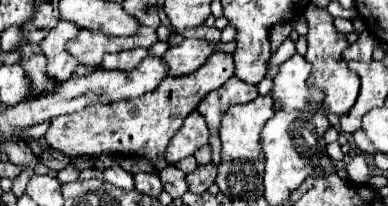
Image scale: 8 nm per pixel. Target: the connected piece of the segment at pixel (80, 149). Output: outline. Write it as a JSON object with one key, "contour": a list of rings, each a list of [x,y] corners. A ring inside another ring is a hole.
{"contour":[[[216,52],[202,68],[186,76],[168,76],[162,84],[146,92],[138,98],[118,100],[110,104],[90,104],[80,112],[56,116],[50,122],[44,138],[49,147],[66,154],[68,158],[74,156],[90,156],[98,158],[102,154],[122,154],[122,156],[142,156],[142,158],[156,158],[162,156],[170,138],[178,132],[184,118],[198,108],[202,98],[224,86],[234,76],[234,62],[232,56],[226,52]]]}

